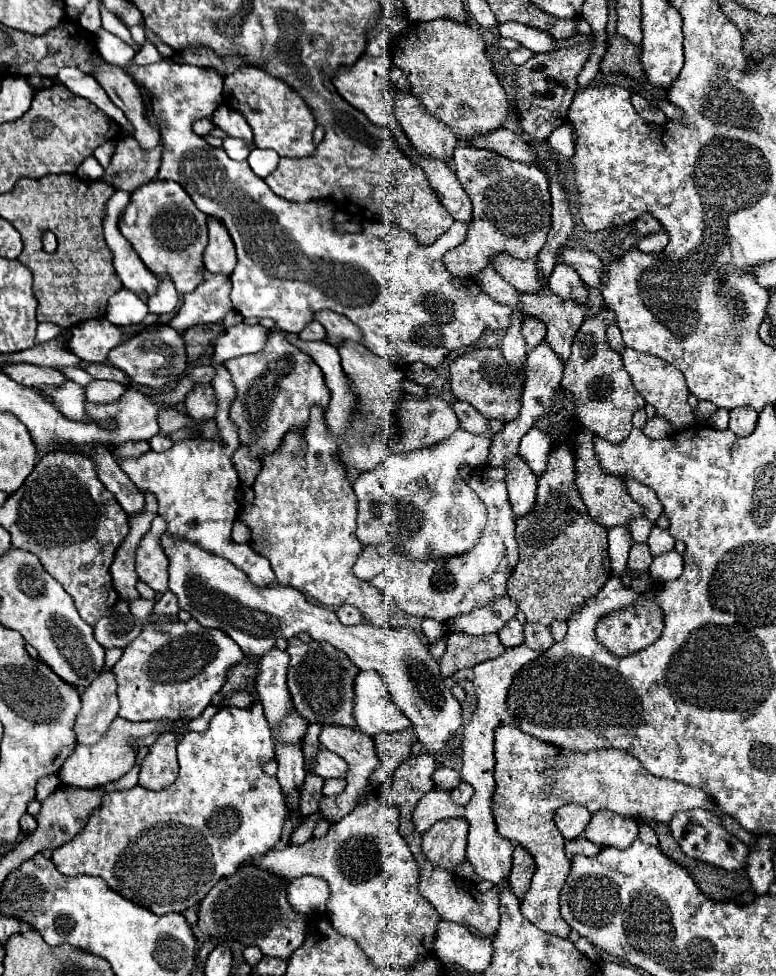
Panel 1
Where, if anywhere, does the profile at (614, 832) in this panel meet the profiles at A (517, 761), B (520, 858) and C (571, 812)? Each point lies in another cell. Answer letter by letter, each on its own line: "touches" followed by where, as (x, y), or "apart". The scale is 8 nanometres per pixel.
A: touches (617, 813)
B: apart
C: touches (587, 825)

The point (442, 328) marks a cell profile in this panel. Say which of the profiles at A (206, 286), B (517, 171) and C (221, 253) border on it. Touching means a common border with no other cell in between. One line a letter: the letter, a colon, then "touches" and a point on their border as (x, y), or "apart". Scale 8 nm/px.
A: touches (230, 292)
B: touches (451, 249)
C: touches (230, 237)

